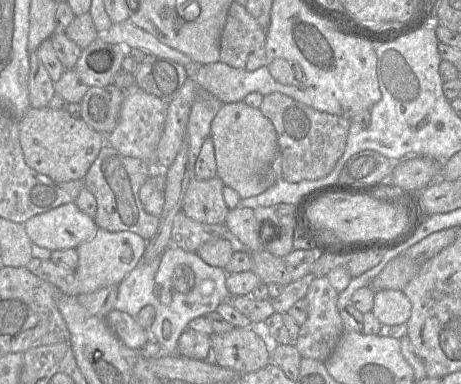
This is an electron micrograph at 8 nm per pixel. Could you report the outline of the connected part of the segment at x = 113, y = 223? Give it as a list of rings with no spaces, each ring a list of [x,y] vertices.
[[[105,144],[84,178],[85,187],[97,201],[94,220],[98,228],[110,232],[130,231],[149,241],[158,231],[160,218],[146,212],[139,192],[153,173],[155,171],[143,160],[123,155],[112,146]]]

